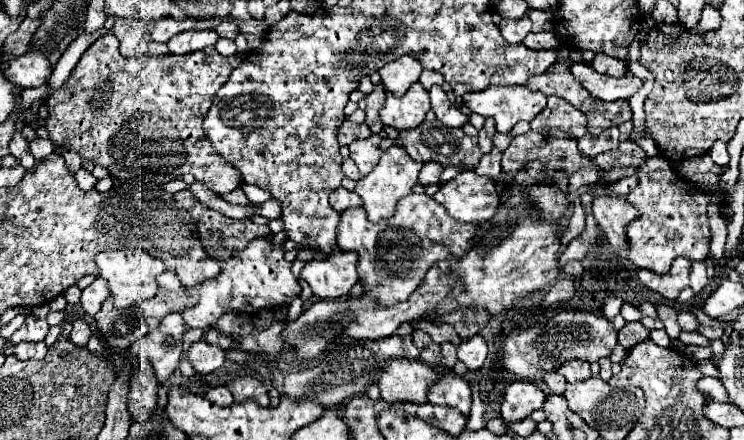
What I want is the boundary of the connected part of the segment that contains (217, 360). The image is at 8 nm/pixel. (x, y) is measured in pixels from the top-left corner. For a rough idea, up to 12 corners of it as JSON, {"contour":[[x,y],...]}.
{"contour":[[204,338],[188,348],[198,374],[210,374],[226,358],[220,346]]}

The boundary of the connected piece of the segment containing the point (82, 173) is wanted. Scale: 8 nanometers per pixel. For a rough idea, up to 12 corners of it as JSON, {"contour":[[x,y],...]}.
{"contour":[[86,170],[74,174],[82,190],[92,190],[96,178]]}

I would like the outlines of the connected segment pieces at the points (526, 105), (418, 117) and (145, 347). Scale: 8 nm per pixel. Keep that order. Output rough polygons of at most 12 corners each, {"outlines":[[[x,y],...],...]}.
{"outlines":[[[488,86],[462,96],[498,132],[534,120],[546,96],[528,86]],[[414,82],[400,98],[386,94],[380,120],[396,130],[422,124],[428,92]],[[172,312],[130,348],[152,362],[160,384],[178,368],[182,314]]]}

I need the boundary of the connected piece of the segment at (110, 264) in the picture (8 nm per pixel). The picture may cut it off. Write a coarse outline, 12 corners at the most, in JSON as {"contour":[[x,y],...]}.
{"contour":[[142,248],[96,254],[114,306],[150,300],[164,262]]}

